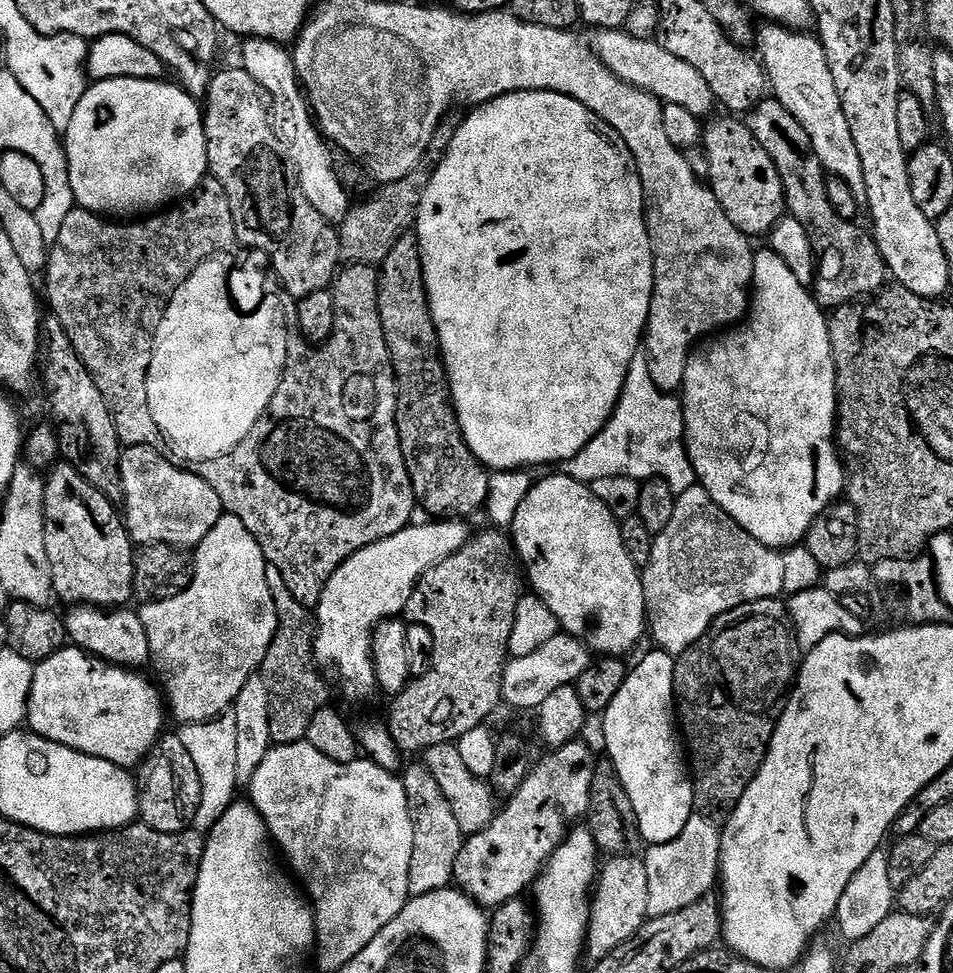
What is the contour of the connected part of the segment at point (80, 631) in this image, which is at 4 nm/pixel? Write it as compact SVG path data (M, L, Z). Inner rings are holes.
M72 606L64 616L64 625L68 631L69 641L75 647L84 649L90 656L117 664L119 668L144 670L149 667L150 638L146 638L146 626L142 626L139 611L109 610L91 606Z

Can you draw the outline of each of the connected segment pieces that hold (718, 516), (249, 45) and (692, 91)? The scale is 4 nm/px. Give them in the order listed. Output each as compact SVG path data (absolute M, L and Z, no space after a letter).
M693 486L677 496L674 514L666 530L655 533L652 553L642 568L644 611L650 636L656 639L655 647L669 652L673 658L682 655L691 644L698 642L702 634L722 614L732 612L738 606L755 600L770 600L784 592L782 586L783 555L775 548L767 548L758 542L726 510L719 508L706 494L706 490Z
M248 38L243 44L241 67L258 82L269 98L272 128L276 131L276 137L287 160L292 163L307 201L327 223L340 225L348 213L350 198L334 175L332 148L326 143L310 111L291 53L273 40Z
M614 28L596 30L591 35L592 51L615 76L622 78L622 82L648 92L651 96L657 96L664 104L682 106L695 116L708 118L713 115L712 108L714 109L716 99L710 86L706 86L706 78L702 78L702 74L698 74L690 62L682 62L682 58L670 54L670 50L662 50L655 39L634 38L629 32Z

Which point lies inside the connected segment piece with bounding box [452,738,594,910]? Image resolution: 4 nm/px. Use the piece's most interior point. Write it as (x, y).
(495, 866)

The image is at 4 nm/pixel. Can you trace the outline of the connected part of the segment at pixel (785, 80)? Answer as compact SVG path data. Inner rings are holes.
M771 22L763 26L765 28L758 32L758 59L764 65L771 95L786 106L786 110L798 118L802 130L810 134L814 154L818 154L825 173L842 178L846 186L850 186L856 201L863 201L866 186L862 178L862 162L858 158L858 146L854 146L854 134L850 134L850 122L846 122L846 114L834 86L834 74L830 74L830 66L826 62L826 50L819 39L807 31L781 28Z

